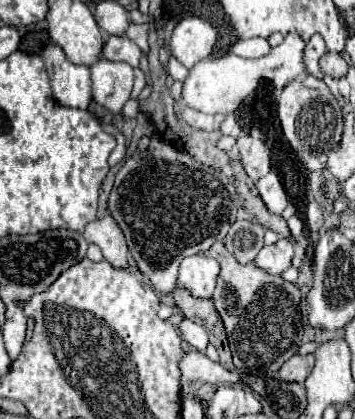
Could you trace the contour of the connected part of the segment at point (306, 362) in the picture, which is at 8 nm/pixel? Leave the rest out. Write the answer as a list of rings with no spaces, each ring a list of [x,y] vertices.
[[[307,354],[307,356],[291,356],[279,370],[277,370],[277,380],[285,380],[285,382],[305,382],[305,378],[311,374],[315,356]]]

